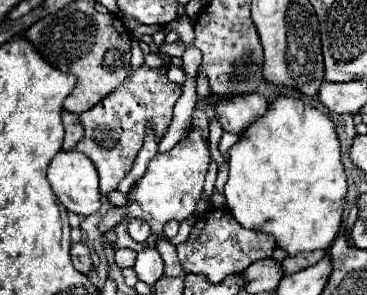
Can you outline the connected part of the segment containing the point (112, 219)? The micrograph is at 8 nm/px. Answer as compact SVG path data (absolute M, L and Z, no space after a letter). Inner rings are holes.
M191 129L189 135L179 141L171 151L163 153L163 155L155 155L147 167L145 177L129 191L127 195L127 203L121 207L111 207L101 219L98 229L105 234L124 220L125 217L145 220L153 233L159 237L157 239L157 251L161 253L163 261L167 263L175 263L175 277L185 277L185 271L177 259L177 249L173 247L169 241L165 241L163 237L163 225L171 219L183 221L189 215L193 215L199 199L201 199L201 191L203 191L203 181L207 175L207 167L209 167L211 155L209 155L209 147L203 141L201 133L197 129Z

